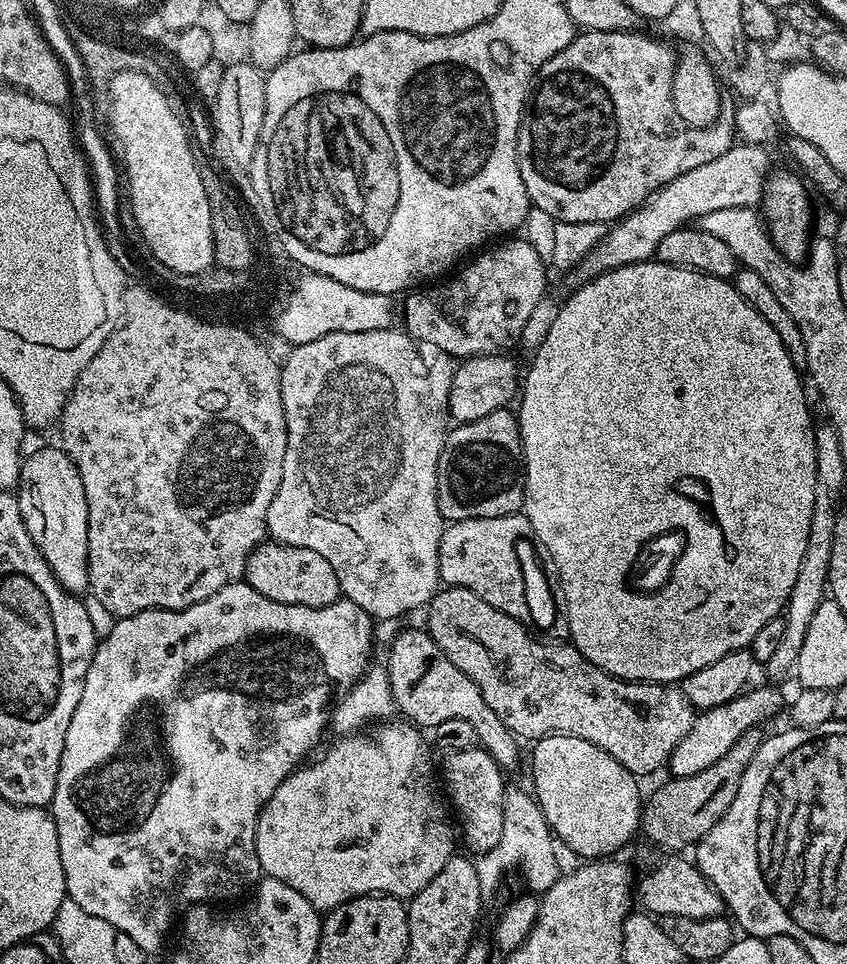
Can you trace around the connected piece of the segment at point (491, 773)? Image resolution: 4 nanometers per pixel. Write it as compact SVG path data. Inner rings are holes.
M479 746L449 752L443 758L445 760L444 772L442 768L442 784L446 789L451 811L458 821L458 832L462 837L463 847L465 844L469 848L467 849L469 853L474 852L472 854L483 854L493 850L494 846L498 845L502 831L505 773L496 765L492 755Z

